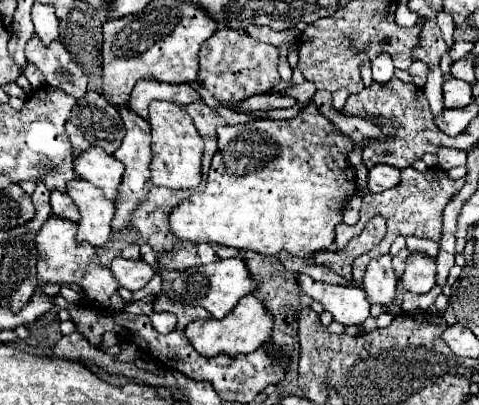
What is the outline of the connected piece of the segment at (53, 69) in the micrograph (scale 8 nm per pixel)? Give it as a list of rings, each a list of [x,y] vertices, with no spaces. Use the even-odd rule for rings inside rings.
[[[31,38],[25,48],[25,56],[45,74],[51,88],[59,88],[73,98],[81,98],[89,90],[89,76],[85,74],[87,68],[77,66],[61,40],[47,48],[39,38]]]

